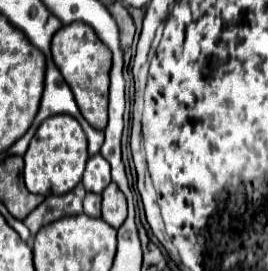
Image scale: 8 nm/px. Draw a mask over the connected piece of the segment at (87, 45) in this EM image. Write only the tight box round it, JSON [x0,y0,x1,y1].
[52,23,112,129]

